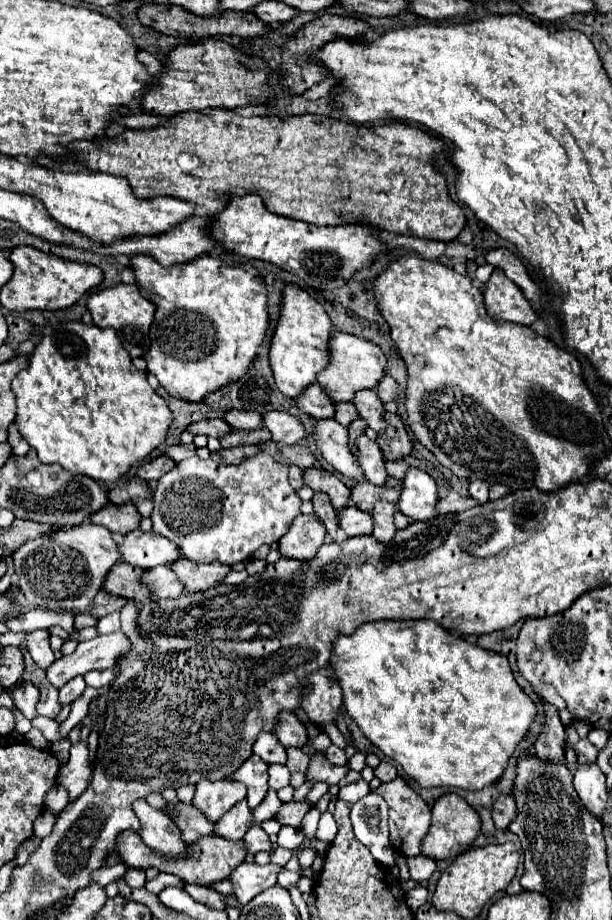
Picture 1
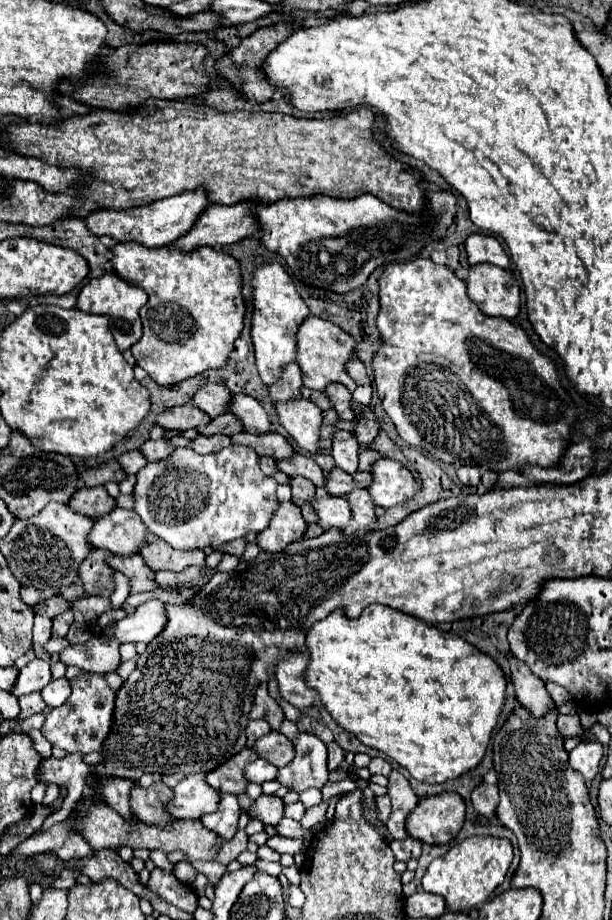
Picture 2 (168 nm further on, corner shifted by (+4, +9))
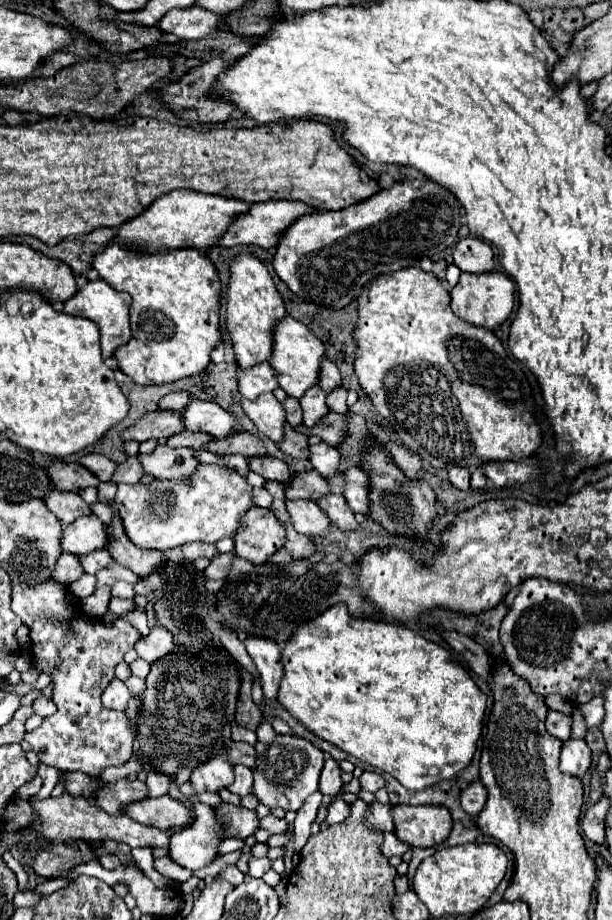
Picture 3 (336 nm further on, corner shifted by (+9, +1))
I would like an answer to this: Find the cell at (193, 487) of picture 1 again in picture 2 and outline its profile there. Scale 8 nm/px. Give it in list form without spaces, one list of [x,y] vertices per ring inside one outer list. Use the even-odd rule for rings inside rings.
[[[229,445],[219,453],[199,455],[193,449],[175,449],[167,459],[149,463],[137,473],[137,485],[133,491],[135,511],[147,525],[147,529],[167,541],[173,549],[193,551],[207,547],[221,547],[247,533],[261,533],[267,529],[275,509],[281,505],[277,499],[277,481],[263,475],[259,469],[259,453],[247,445]]]

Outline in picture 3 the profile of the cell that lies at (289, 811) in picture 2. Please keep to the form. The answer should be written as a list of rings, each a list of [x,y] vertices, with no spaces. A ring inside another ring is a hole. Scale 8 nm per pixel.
[[[266,815],[266,817],[260,819],[260,827],[266,829],[266,831],[270,831],[270,833],[284,833],[286,827],[288,827],[288,823],[284,819],[276,819],[272,815]]]

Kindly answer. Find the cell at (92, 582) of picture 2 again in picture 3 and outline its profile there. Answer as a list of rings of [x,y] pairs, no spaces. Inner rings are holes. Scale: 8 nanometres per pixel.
[[[62,553],[62,555],[58,557],[58,567],[54,567],[54,577],[52,577],[52,579],[58,581],[58,583],[70,585],[70,583],[74,583],[82,573],[84,573],[84,571],[82,571],[82,565],[78,563],[78,557],[68,555],[68,553]]]

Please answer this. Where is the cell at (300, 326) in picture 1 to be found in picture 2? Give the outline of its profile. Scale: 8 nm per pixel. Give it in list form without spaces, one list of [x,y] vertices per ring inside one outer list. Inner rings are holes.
[[[265,263],[255,271],[253,277],[253,321],[251,337],[255,345],[255,365],[261,379],[271,385],[279,381],[285,365],[293,363],[297,357],[297,331],[301,321],[305,321],[311,311],[297,293],[291,277],[279,263]]]

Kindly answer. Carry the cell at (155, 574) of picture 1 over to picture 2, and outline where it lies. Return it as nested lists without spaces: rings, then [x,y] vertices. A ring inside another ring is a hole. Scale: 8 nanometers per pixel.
[[[115,555],[107,563],[113,569],[121,571],[129,579],[131,595],[159,589],[159,583],[155,581],[155,571],[153,569],[147,569],[147,563],[143,561],[143,557],[139,557],[139,555],[131,555],[131,557]]]

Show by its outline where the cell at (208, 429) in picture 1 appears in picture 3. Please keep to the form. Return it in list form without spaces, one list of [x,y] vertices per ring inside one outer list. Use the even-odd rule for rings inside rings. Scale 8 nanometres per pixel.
[[[154,411],[146,413],[142,419],[138,419],[134,425],[124,429],[120,437],[124,441],[148,441],[148,439],[162,439],[162,437],[172,437],[176,433],[184,431],[182,417],[178,411]]]

